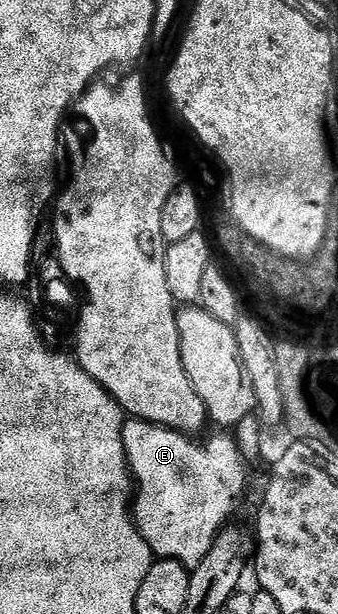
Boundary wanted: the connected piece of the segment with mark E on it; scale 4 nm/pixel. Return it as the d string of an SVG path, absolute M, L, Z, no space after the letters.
M129 420L121 427L123 432L123 444L125 445L125 455L129 461L129 473L132 481L135 483L135 493L131 498L131 513L133 521L137 524L137 531L147 540L147 544L154 552L158 559L170 558L179 564L194 568L197 566L207 552L211 551L212 545L215 544L217 534L227 526L228 519L237 510L237 501L245 494L245 467L247 462L242 457L241 450L232 437L224 438L223 435L217 434L214 438L209 438L206 442L192 442L188 433L172 429L148 420Z

